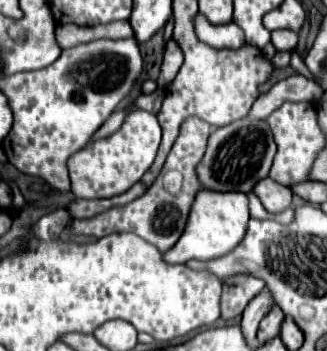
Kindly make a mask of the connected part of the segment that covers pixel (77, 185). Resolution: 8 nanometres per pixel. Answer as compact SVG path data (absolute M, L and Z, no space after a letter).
M136 107L130 109L124 117L122 127L116 133L112 133L106 139L88 143L88 147L78 151L68 161L72 193L84 199L102 199L128 191L150 169L158 145L160 145L160 125L156 115Z

